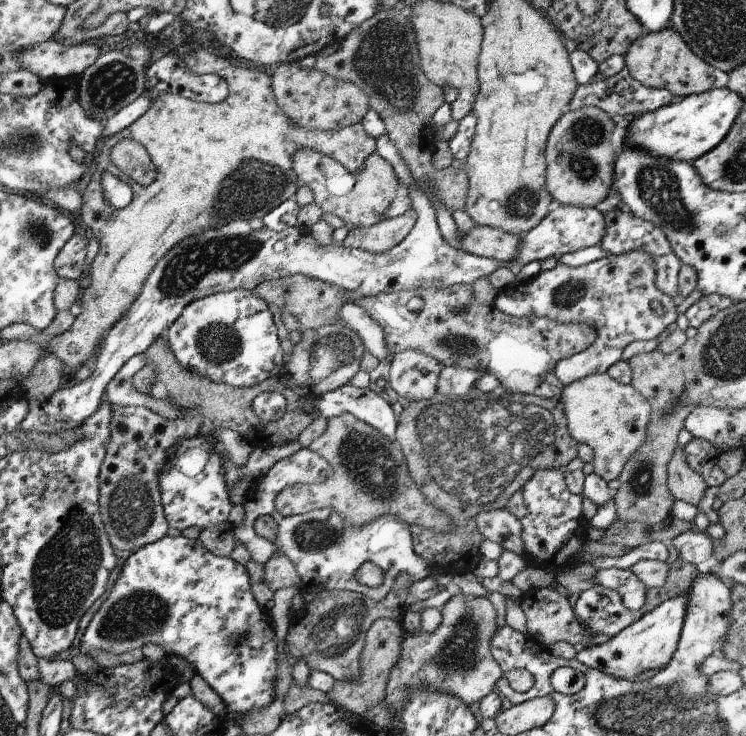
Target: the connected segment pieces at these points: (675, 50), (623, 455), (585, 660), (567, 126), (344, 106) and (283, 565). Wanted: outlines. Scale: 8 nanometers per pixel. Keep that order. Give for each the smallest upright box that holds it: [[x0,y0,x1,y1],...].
[[624,28,716,96],[560,373,652,482],[576,593,689,680],[545,107,615,208],[273,63,369,133],[263,554,301,592]]

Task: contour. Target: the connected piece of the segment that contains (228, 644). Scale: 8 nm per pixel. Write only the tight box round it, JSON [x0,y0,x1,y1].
[76,536,276,715]

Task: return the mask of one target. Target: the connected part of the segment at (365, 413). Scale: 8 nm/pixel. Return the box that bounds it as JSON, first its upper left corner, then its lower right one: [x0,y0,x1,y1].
[312,385,402,439]

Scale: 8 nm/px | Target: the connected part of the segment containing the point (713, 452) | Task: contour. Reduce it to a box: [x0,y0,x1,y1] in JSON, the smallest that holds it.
[685,438,726,487]

